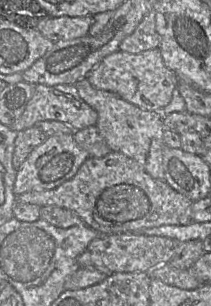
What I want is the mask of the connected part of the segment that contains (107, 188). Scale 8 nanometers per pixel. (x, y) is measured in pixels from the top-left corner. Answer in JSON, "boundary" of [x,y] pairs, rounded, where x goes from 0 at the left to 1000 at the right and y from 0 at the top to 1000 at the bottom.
{"boundary":[[[526,493],[479,516],[422,513],[365,565],[284,608],[204,624],[137,624],[76,647],[76,660],[185,676],[261,670],[360,696],[427,745],[483,768],[659,758],[773,735],[896,735],[910,719],[910,663],[896,647],[815,614],[777,585],[720,578],[635,520],[583,500]]]}

